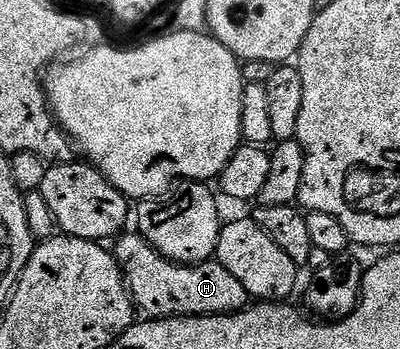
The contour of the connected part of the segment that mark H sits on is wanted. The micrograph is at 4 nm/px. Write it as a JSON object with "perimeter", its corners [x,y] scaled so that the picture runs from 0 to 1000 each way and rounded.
{"perimeter":[[[310,670],[288,691],[285,731],[310,779],[330,868],[363,908],[418,911],[425,905],[575,905],[623,880],[625,851],[615,819],[538,751],[453,762],[418,745],[385,716],[348,670]]]}

